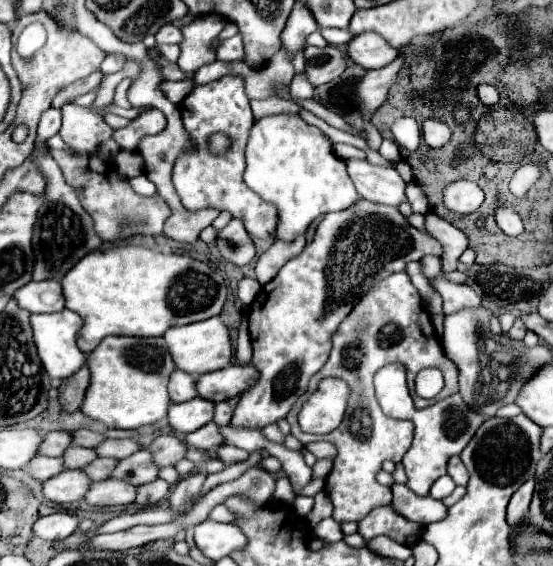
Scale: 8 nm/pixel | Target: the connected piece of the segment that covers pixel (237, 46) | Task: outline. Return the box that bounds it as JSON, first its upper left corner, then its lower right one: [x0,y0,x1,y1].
[216,35,244,61]

